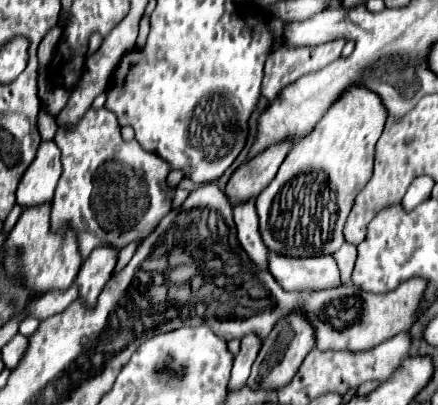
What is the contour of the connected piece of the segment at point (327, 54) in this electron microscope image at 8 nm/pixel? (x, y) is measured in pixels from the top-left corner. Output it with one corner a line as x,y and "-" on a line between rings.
333,40
321,46
309,46
309,48
293,48
281,44
267,56
265,64
265,78
263,78
263,96
267,100
273,100
281,88
295,82
299,76
317,72
325,68
327,64
335,62
341,56
341,50
347,40

